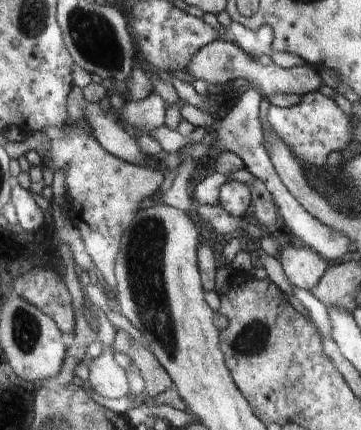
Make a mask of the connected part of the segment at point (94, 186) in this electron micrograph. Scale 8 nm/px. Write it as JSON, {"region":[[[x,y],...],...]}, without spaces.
{"region":[[[83,122],[63,128],[60,137],[51,140],[46,165],[53,171],[65,167],[67,218],[79,229],[85,250],[94,267],[101,269],[107,287],[116,289],[116,259],[121,240],[136,219],[141,201],[159,191],[165,179],[163,171],[111,155]]]}

